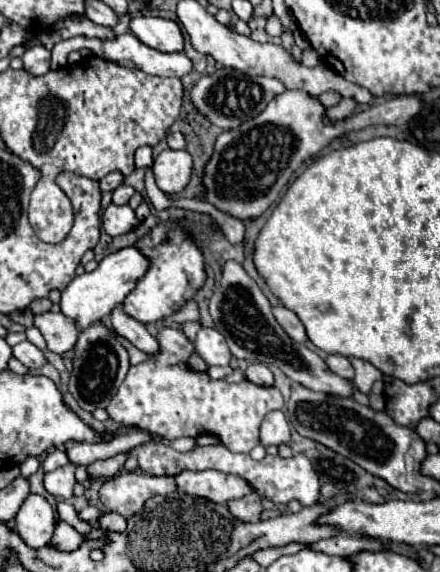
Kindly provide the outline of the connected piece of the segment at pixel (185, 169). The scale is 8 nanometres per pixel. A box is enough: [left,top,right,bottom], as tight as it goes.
[152,149,192,195]

